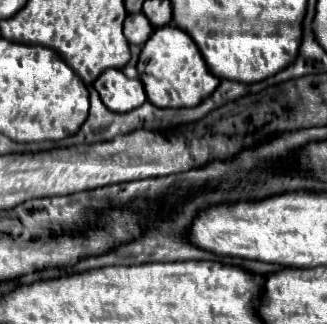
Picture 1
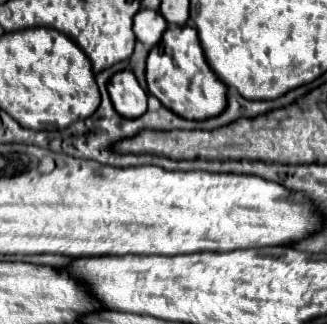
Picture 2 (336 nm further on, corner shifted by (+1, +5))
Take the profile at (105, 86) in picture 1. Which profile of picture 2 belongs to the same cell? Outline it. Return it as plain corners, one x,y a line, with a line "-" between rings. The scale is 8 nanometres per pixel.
125,69
115,73
107,89
111,95
113,107
123,117
139,117
147,111
147,93
141,89
133,71

